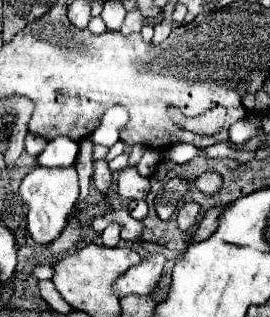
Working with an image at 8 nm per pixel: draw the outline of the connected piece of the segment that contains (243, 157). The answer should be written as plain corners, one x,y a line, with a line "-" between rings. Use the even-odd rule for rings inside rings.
218,143
218,145
210,145
210,147
202,147
200,149
202,155
206,157
232,157
232,159
238,159
238,161
250,161
254,157
254,153
244,153
244,151
236,151
224,143

